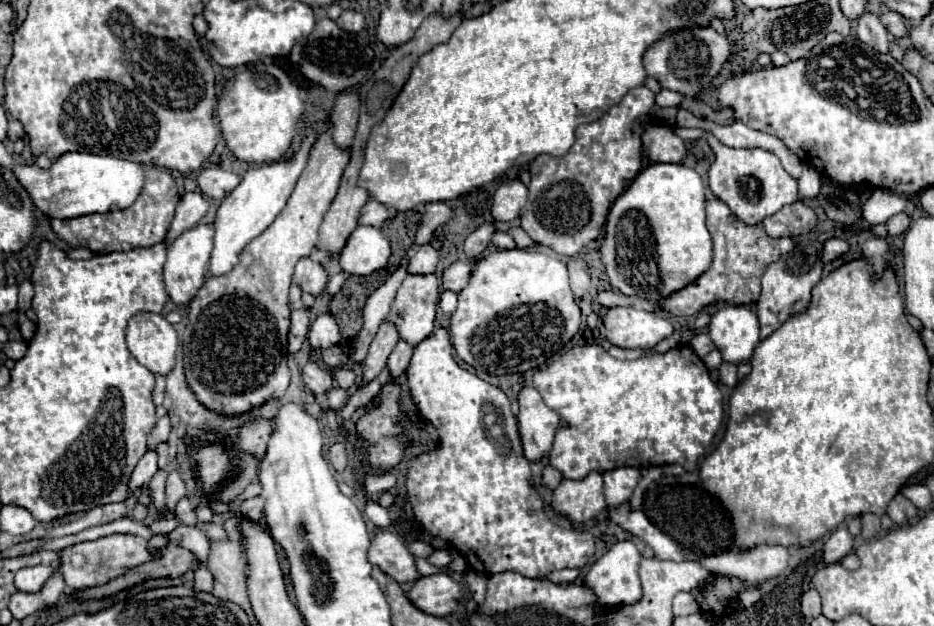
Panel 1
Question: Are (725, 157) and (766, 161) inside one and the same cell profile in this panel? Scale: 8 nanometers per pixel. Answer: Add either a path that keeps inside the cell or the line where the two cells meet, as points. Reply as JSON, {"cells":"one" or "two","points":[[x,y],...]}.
{"cells":"one","points":[[746,167]]}

